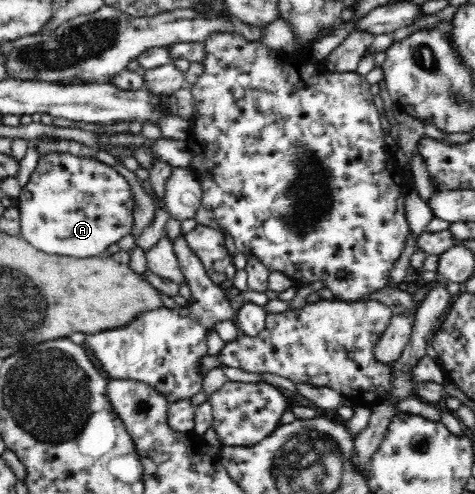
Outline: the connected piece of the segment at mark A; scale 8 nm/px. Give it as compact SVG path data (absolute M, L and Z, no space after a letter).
M47 154L40 158L18 202L20 235L43 253L97 257L125 234L131 234L134 199L129 183L100 161L71 154Z

